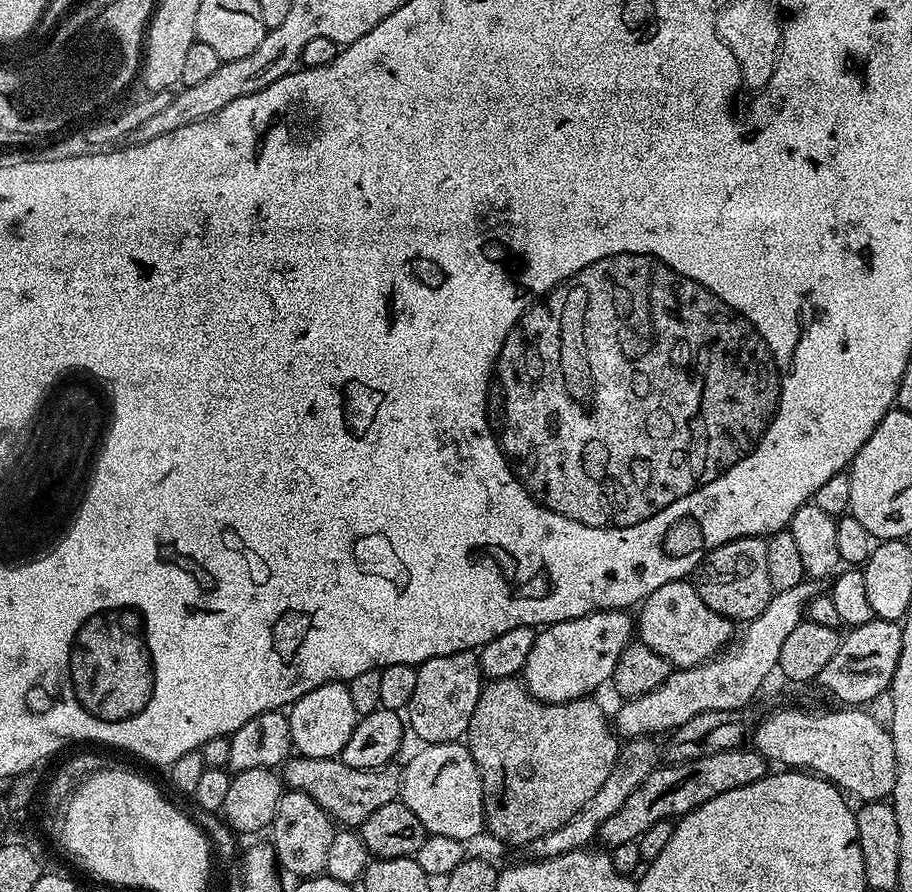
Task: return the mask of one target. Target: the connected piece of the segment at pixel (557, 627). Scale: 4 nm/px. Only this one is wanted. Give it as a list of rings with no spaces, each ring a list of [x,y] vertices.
[[[624,610],[592,612],[589,616],[541,627],[537,631],[534,647],[526,658],[522,673],[522,683],[530,695],[547,704],[561,704],[591,697],[595,688],[600,688],[603,684],[605,687],[612,679],[614,666],[618,664],[622,650],[634,636],[634,620],[628,615],[629,613]]]

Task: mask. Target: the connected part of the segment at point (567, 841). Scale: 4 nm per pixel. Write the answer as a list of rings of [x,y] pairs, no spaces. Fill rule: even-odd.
[[[640,742],[637,748],[625,747],[620,753],[620,759],[617,760],[614,770],[610,774],[610,778],[606,778],[606,782],[602,782],[602,790],[598,790],[598,794],[594,794],[594,798],[590,798],[588,807],[583,808],[578,814],[574,814],[574,818],[570,818],[570,822],[566,822],[566,826],[558,826],[558,830],[554,830],[550,834],[542,834],[542,838],[534,838],[534,842],[526,845],[526,852],[532,860],[545,860],[546,858],[554,858],[562,854],[570,854],[571,852],[579,852],[587,849],[591,840],[597,839],[602,822],[606,822],[606,818],[610,818],[610,814],[618,814],[618,810],[622,810],[622,802],[626,802],[626,798],[630,798],[630,794],[634,794],[634,790],[638,790],[638,786],[642,786],[642,782],[652,773],[654,761],[652,755],[655,754],[656,748],[652,742]]]

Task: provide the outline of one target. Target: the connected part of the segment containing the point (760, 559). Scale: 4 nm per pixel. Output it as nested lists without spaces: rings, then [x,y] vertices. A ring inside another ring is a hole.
[[[743,536],[704,553],[704,561],[694,576],[698,598],[727,620],[747,622],[758,618],[758,614],[770,606],[774,595],[770,574],[766,574],[767,545],[767,539],[763,536]]]

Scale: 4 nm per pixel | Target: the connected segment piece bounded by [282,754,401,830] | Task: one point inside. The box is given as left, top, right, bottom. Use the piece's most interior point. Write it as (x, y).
(349, 796)

